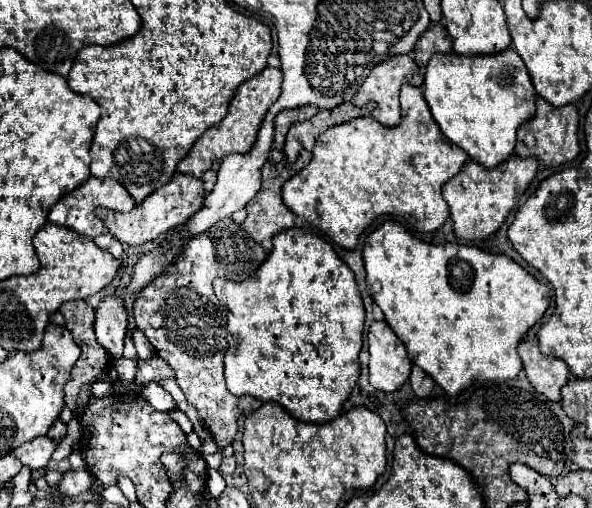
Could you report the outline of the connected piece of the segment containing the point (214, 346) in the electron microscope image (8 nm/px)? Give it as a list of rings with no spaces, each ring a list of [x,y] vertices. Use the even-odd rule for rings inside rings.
[[[223,219],[205,233],[199,233],[199,237],[193,237],[165,275],[151,281],[137,295],[133,307],[137,329],[145,333],[157,355],[165,355],[165,361],[177,373],[177,385],[185,393],[185,399],[197,407],[213,441],[219,445],[217,453],[205,457],[211,469],[219,467],[223,447],[233,443],[239,417],[243,413],[249,415],[263,405],[251,395],[235,397],[225,387],[223,355],[227,351],[227,313],[215,299],[211,283],[217,277],[245,281],[259,269],[265,257],[267,251],[253,241],[239,223]]]

